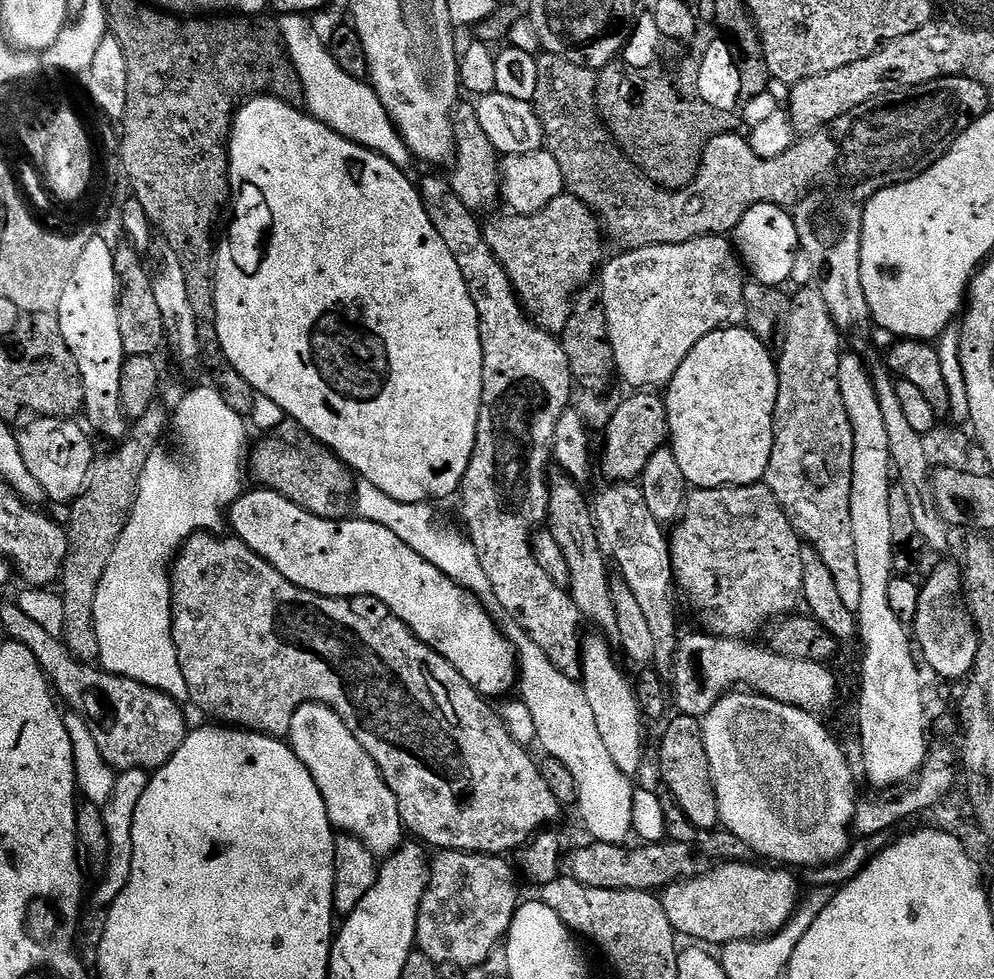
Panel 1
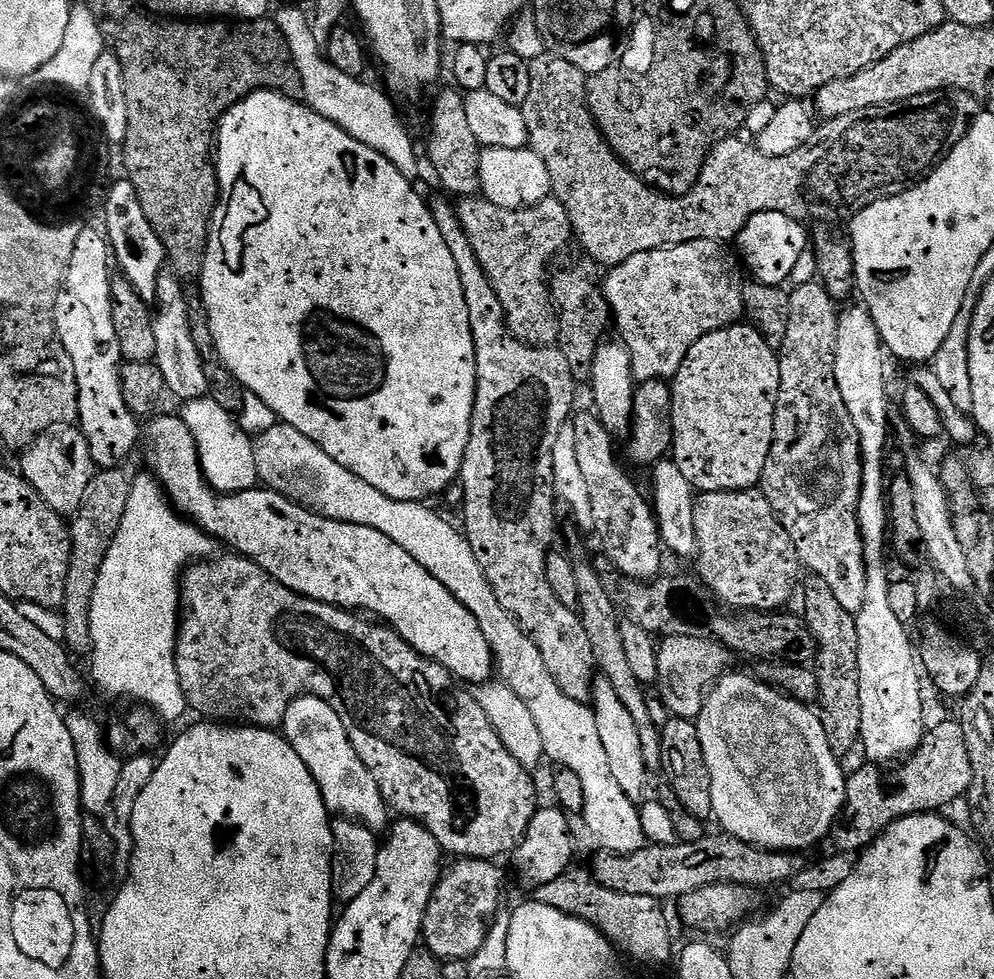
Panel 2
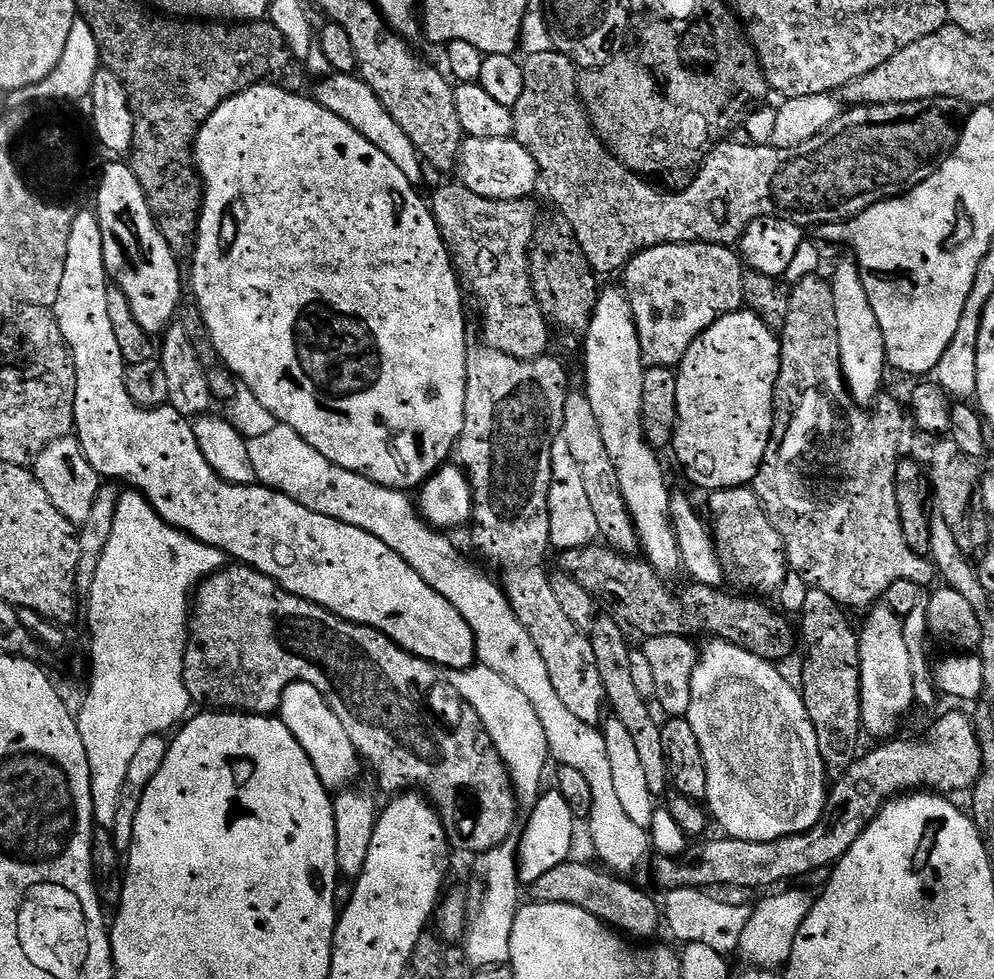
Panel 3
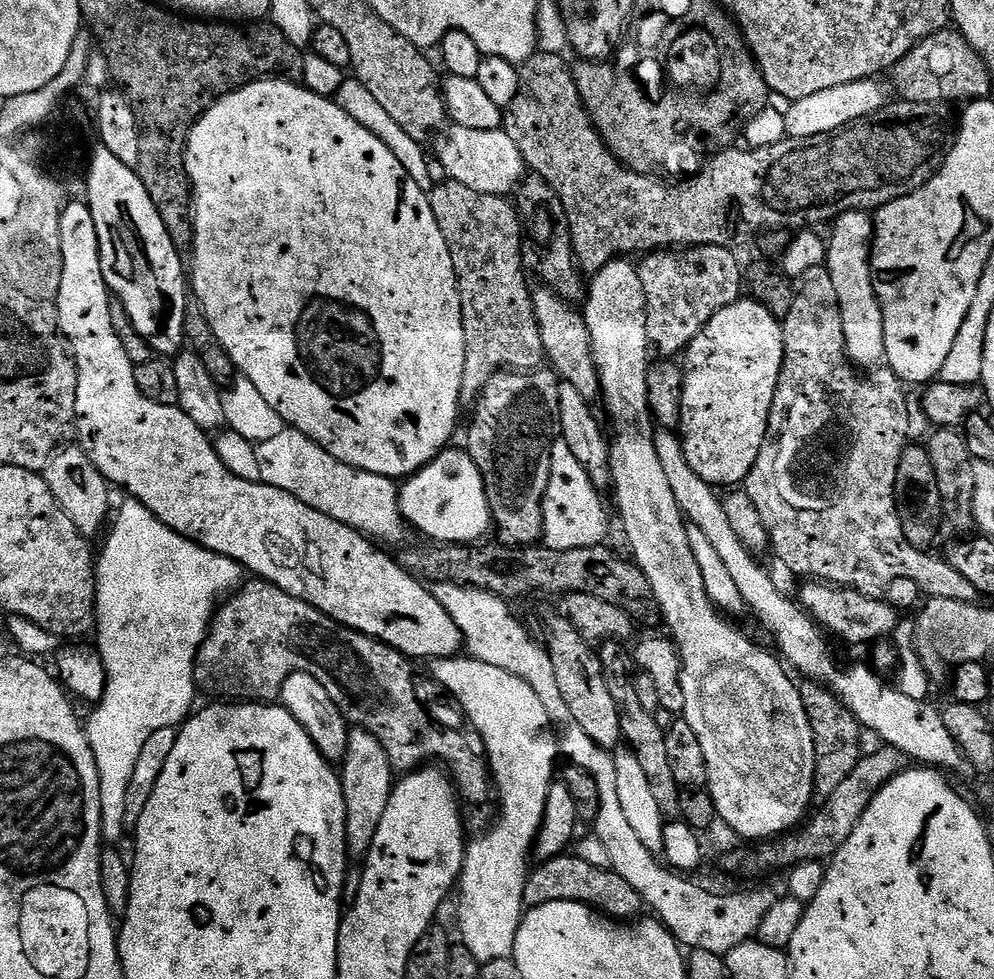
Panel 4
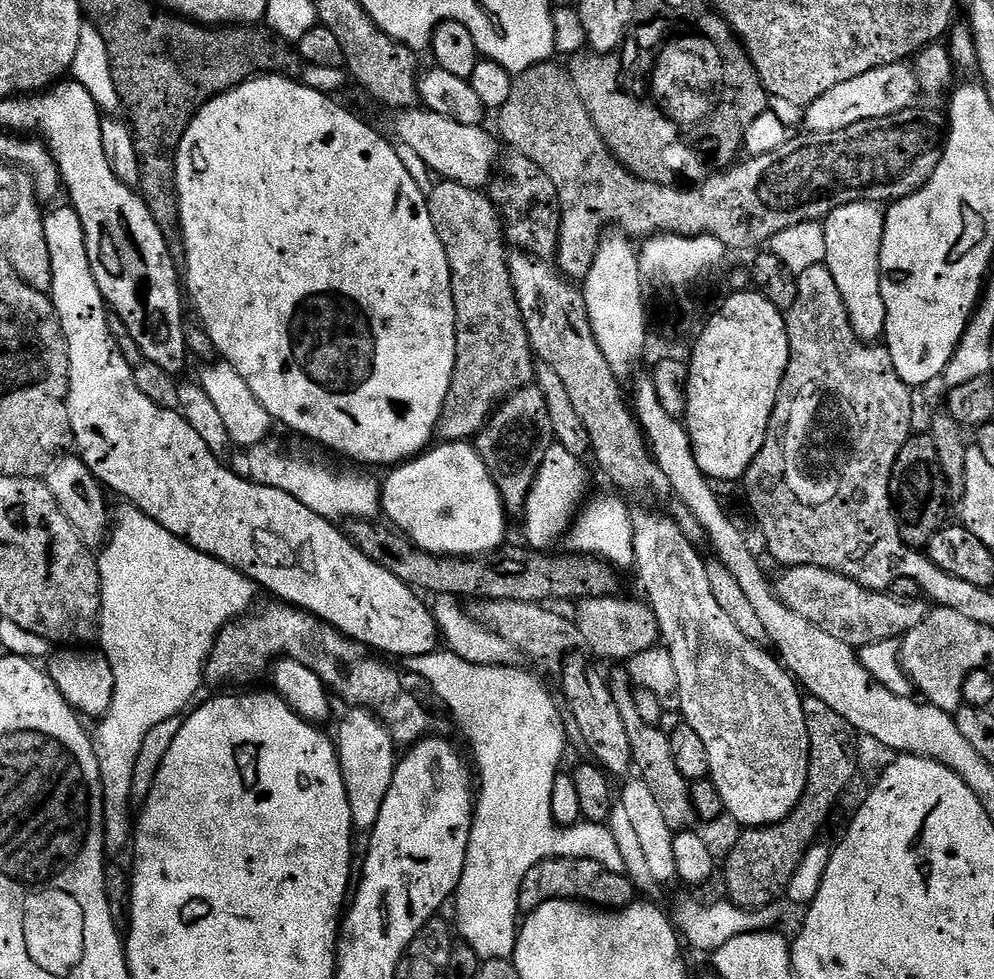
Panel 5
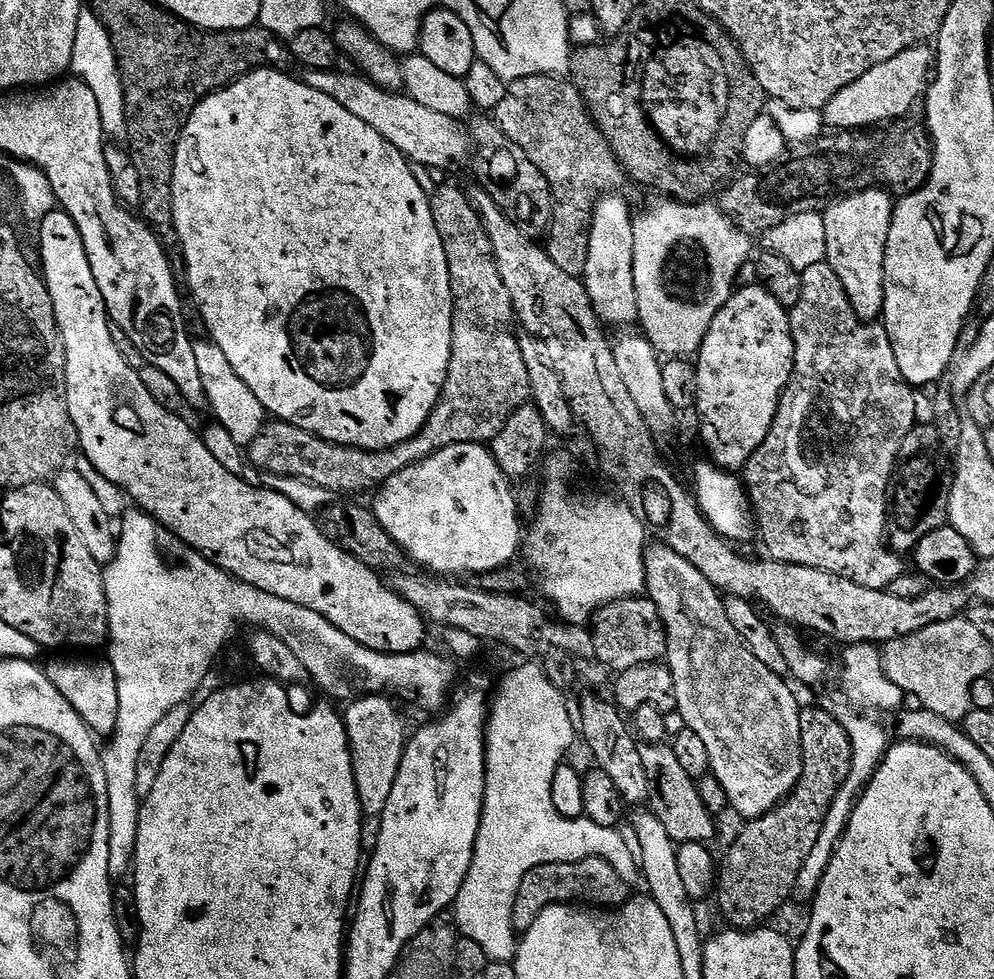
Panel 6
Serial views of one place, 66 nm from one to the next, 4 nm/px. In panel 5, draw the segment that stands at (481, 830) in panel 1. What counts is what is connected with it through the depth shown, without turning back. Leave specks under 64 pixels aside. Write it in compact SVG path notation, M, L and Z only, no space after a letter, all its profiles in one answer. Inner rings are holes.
M283 602L271 603L261 612L256 610L238 616L220 629L204 666L204 679L209 685L217 684L220 687L217 689L224 690L227 684L252 684L263 674L264 667L266 672L277 658L297 660L302 666L310 666L310 670L322 678L324 687L333 697L341 696L352 708L366 708L379 714L397 745L419 744L429 735L428 716L423 706L412 704L411 698L404 696L404 684L387 659L343 636L337 628L330 627L311 612Z

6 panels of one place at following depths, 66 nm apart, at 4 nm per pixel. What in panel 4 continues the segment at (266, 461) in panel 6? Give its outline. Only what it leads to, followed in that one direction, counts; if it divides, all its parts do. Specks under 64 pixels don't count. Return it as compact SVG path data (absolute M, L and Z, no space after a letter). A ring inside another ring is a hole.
M445 179L443 183L437 183L433 187L428 201L434 210L434 219L438 221L438 230L442 230L446 246L450 246L450 258L454 258L454 274L460 291L462 322L466 334L466 366L462 370L460 402L461 405L472 406L486 382L497 372L531 372L539 369L545 363L546 357L542 334L538 330L538 318L532 305L533 289L528 288L523 260L525 237L522 235L520 215L515 203L502 196L478 194L478 190L462 186L462 182Z

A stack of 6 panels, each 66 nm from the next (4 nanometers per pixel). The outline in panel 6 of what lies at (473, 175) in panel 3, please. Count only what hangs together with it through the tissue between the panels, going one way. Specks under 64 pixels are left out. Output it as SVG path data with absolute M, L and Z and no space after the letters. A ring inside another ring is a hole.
M307 70L303 73L302 83L318 90L318 94L326 94L334 98L334 102L350 110L354 118L362 118L366 126L378 130L378 134L382 134L382 138L386 138L386 142L390 142L390 146L398 149L412 164L420 164L426 169L437 170L436 168L450 167L455 160L464 160L467 156L469 159L469 133L461 121L446 118L446 114L437 114L435 110L414 102L414 98L406 94L382 90L374 82L370 82L355 71L343 72Z

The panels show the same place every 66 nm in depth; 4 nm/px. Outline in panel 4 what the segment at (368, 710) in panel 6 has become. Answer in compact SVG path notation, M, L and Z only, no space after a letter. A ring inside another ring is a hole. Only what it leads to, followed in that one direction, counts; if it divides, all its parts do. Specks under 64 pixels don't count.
M359 726L353 727L348 733L348 749L342 761L340 785L346 802L348 850L353 857L363 858L372 848L374 834L378 834L378 825L382 823L382 814L386 814L394 787L394 769L376 737Z

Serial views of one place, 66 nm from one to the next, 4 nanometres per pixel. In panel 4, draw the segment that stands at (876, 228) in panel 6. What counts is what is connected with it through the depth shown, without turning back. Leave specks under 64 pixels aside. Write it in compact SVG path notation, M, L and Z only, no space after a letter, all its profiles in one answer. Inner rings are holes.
M847 212L831 221L832 237L827 237L828 258L826 267L834 282L834 291L838 293L838 310L842 310L842 334L846 334L848 358L860 370L872 370L884 360L884 319L882 306L876 297L872 281L872 249L874 220L868 212Z

